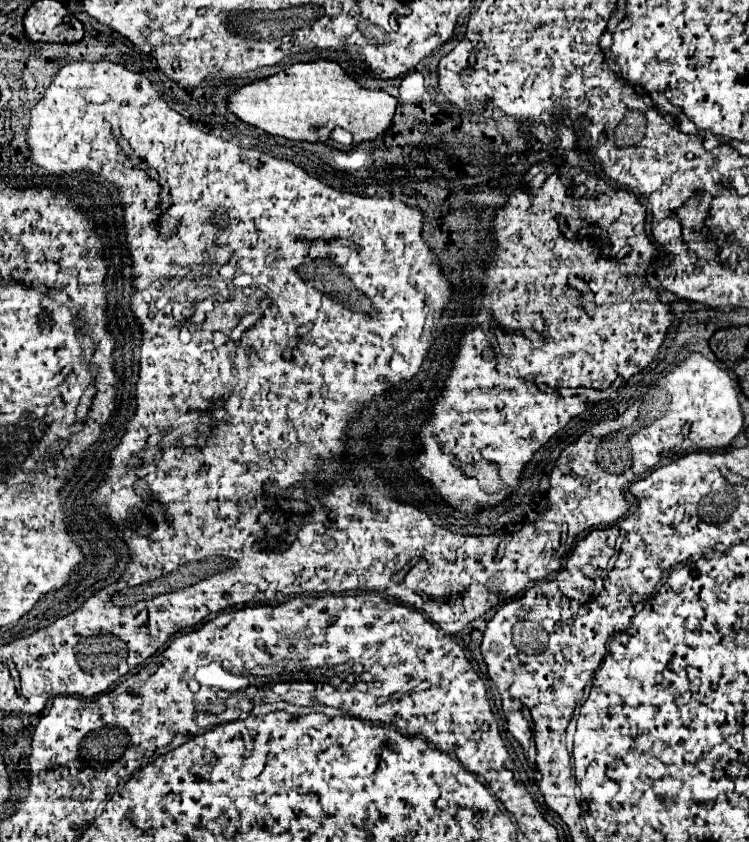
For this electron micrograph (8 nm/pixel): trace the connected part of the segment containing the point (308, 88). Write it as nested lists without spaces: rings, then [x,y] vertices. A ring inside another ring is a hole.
[[[330,60],[294,64],[284,72],[242,86],[228,100],[230,112],[234,112],[242,122],[268,134],[290,140],[322,142],[334,148],[342,148],[342,144],[330,138],[334,128],[348,130],[354,136],[354,144],[382,138],[392,128],[396,106],[396,98],[382,90],[358,86],[336,62]]]

